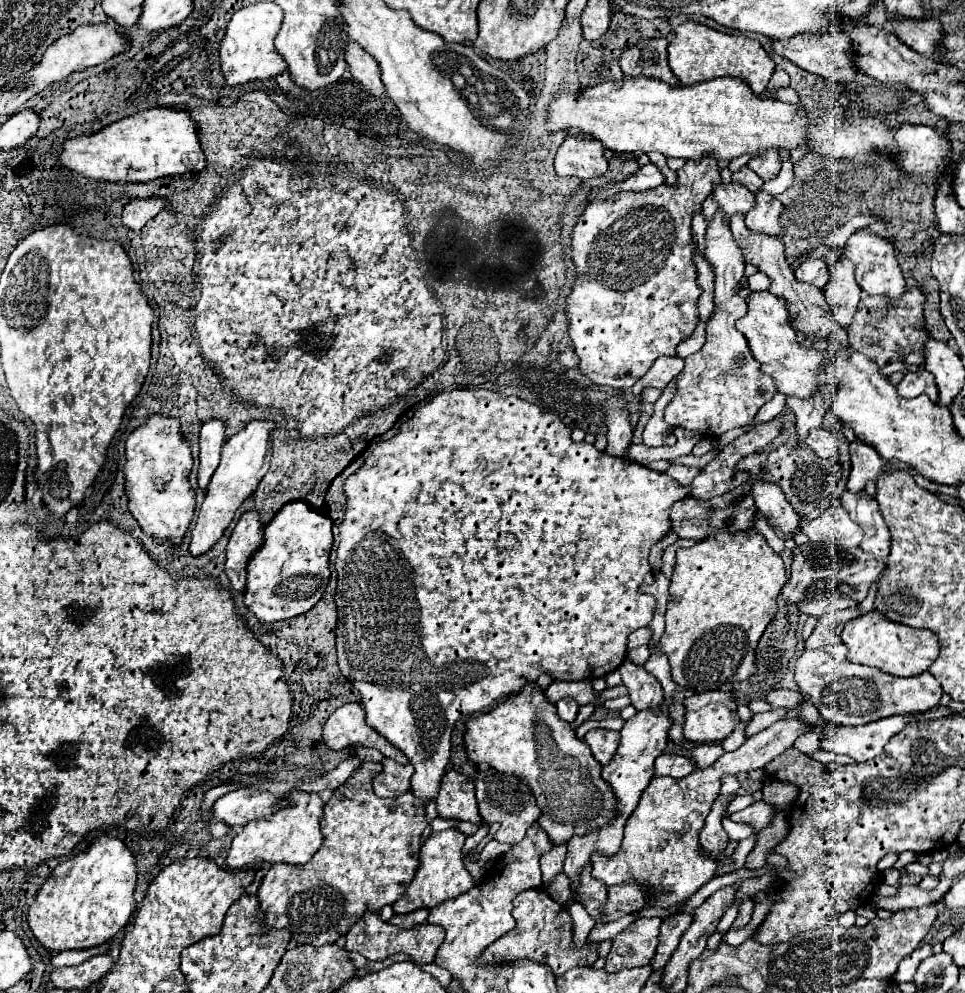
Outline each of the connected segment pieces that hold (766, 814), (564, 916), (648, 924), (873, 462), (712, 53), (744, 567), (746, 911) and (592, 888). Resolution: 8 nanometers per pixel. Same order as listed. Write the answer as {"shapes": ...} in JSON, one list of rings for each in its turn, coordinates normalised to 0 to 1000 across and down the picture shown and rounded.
{"shapes":[[[[789,806],[789,808],[780,808],[780,810],[774,812],[772,816],[766,816],[766,818],[762,818],[762,820],[758,820],[755,824],[758,824],[760,828],[778,830],[778,832],[782,834],[782,838],[787,838],[789,834],[793,834],[793,832],[799,828],[801,820],[803,820],[803,814]]],[[[546,896],[540,898],[532,906],[532,924],[534,935],[527,937],[523,943],[513,947],[501,961],[498,971],[519,971],[519,969],[532,969],[532,967],[554,967],[567,971],[575,983],[585,981],[588,977],[596,973],[612,973],[619,967],[619,951],[608,951],[604,957],[600,957],[594,951],[594,928],[590,918],[577,910],[569,900],[563,896]]],[[[662,924],[633,945],[633,957],[625,973],[627,979],[641,979],[673,971],[681,955],[685,924]]],[[[892,443],[882,447],[882,469],[878,487],[880,495],[892,495],[901,483],[909,483],[915,477],[913,459]]],[[[712,20],[697,30],[697,40],[693,42],[691,50],[693,50],[693,66],[706,85],[724,85],[745,77],[764,77],[776,83],[782,95],[789,95],[803,70],[801,58],[791,50],[787,40],[749,34],[718,20]]],[[[780,532],[762,538],[747,534],[716,552],[704,552],[693,590],[695,604],[689,616],[689,638],[683,645],[683,653],[693,661],[699,689],[718,697],[735,697],[774,685],[782,677],[782,653],[805,616],[805,600],[813,586],[809,560],[803,558],[793,540]]],[[[772,904],[769,908],[765,909],[766,921],[759,931],[759,935],[767,935],[768,933],[774,932],[779,922],[780,917],[780,907],[777,904]]],[[[610,872],[602,880],[602,892],[598,896],[598,904],[606,912],[606,916],[610,918],[610,922],[617,928],[623,928],[623,916],[627,914],[629,894],[627,894],[627,890],[623,886],[617,886],[612,882],[612,874]]]]}

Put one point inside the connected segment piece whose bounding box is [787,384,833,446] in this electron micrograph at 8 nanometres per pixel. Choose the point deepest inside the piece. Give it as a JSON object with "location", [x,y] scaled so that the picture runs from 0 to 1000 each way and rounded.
{"location":[839,415]}

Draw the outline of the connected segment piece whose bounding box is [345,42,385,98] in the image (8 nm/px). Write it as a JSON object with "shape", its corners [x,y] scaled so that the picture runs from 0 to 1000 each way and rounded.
{"shape":[[[368,42],[360,44],[360,52],[358,52],[358,60],[364,68],[364,75],[368,81],[372,81],[380,93],[389,99],[395,99],[399,95],[399,87],[395,83],[395,68],[391,62],[384,60],[384,56]]]}

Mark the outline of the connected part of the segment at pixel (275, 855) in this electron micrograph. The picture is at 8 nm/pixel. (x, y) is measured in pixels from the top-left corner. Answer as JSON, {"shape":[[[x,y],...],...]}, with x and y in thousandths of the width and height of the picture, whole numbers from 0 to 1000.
{"shape":[[[302,796],[293,804],[293,812],[285,816],[279,824],[258,828],[239,848],[239,856],[235,860],[235,870],[239,874],[256,874],[268,866],[285,870],[285,868],[299,868],[299,870],[316,870],[335,850],[333,838],[333,822],[335,822],[337,808],[326,798]]]}

